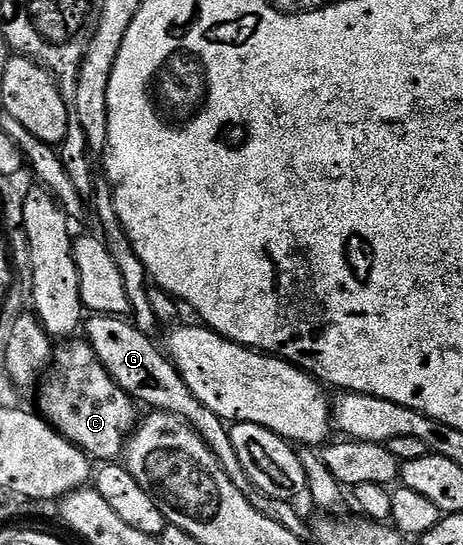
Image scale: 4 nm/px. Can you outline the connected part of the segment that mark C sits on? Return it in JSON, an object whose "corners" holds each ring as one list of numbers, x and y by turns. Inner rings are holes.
{"corners":[[72,338,55,349,47,373,48,383,39,387,40,408,45,420,61,436,88,453,96,462,116,462,123,457,128,437,138,423,137,401,110,378,106,366,98,362,87,339]]}

